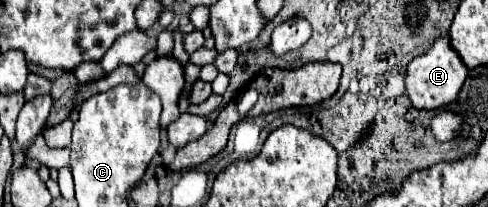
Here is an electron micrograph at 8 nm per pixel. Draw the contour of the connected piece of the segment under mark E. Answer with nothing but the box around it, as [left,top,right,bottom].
[406,37,468,109]

